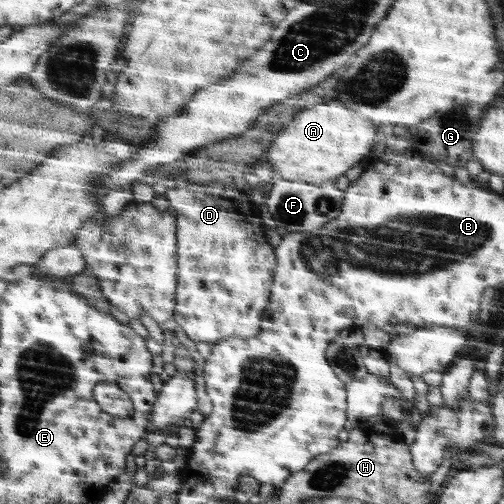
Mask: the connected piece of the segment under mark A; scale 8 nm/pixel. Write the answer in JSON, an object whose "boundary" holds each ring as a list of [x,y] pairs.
{"boundary":[[[330,99],[323,104],[300,110],[276,136],[276,142],[267,150],[274,174],[282,180],[302,180],[310,184],[334,181],[360,162],[374,146],[376,128],[368,118]]]}

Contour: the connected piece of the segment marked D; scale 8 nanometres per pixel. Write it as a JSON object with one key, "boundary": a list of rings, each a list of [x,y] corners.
{"boundary":[[[234,184],[169,186],[165,196],[177,212],[179,226],[181,280],[175,324],[179,324],[194,342],[208,342],[213,346],[228,337],[256,336],[261,331],[261,318],[270,298],[270,285],[277,266],[275,248],[266,240],[266,228],[262,224],[259,205],[248,200],[248,194],[244,196]]]}

